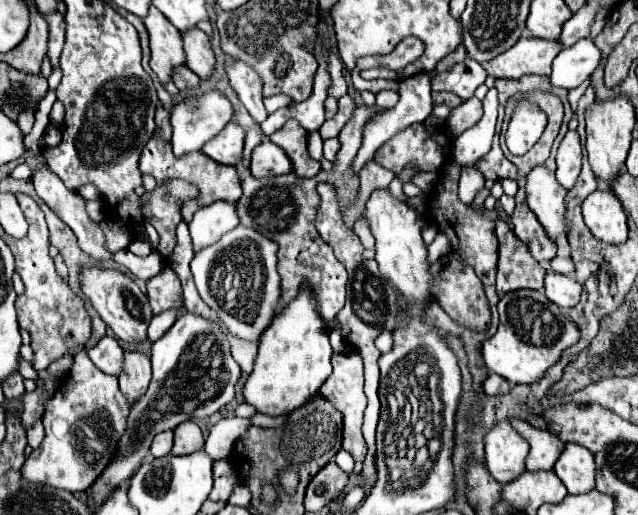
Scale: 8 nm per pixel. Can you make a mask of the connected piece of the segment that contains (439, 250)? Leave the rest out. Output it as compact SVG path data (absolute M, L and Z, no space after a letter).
M438 233L436 239L428 245L428 261L434 263L434 261L438 261L440 257L444 257L448 253L450 253L450 241L444 233Z

